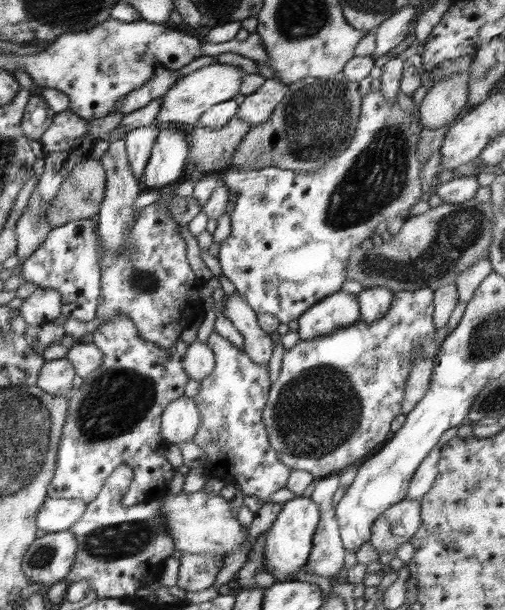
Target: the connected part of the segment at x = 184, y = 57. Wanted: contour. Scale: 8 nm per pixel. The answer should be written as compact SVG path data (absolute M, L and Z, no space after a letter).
M109 17L109 20L81 32L66 32L61 34L46 49L33 54L17 54L17 64L25 68L25 71L35 84L43 88L55 88L69 97L69 109L73 114L86 120L103 118L112 112L114 106L126 94L141 88L153 79L157 67L177 71L204 56L200 50L202 40L163 24L151 24L143 19L133 22L121 22Z

